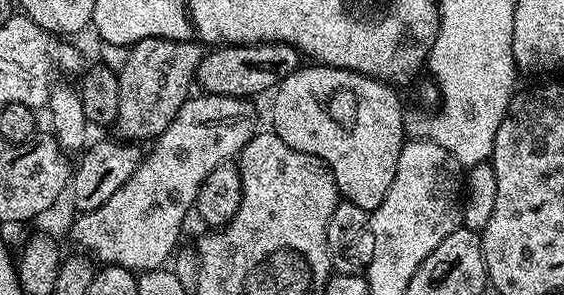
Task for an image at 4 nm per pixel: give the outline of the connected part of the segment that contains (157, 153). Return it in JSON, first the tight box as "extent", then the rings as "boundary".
{"extent":[71,93,257,273],"boundary":[[[199,93],[188,97],[181,105],[177,117],[169,121],[165,133],[154,140],[151,152],[142,156],[139,168],[101,205],[92,211],[82,212],[79,220],[71,227],[71,239],[80,252],[86,253],[92,260],[106,265],[112,263],[136,273],[157,270],[176,254],[179,234],[183,231],[183,222],[187,219],[187,210],[195,206],[198,189],[205,177],[222,163],[234,160],[243,146],[257,134],[255,111],[246,99],[234,99],[224,95]]]}

